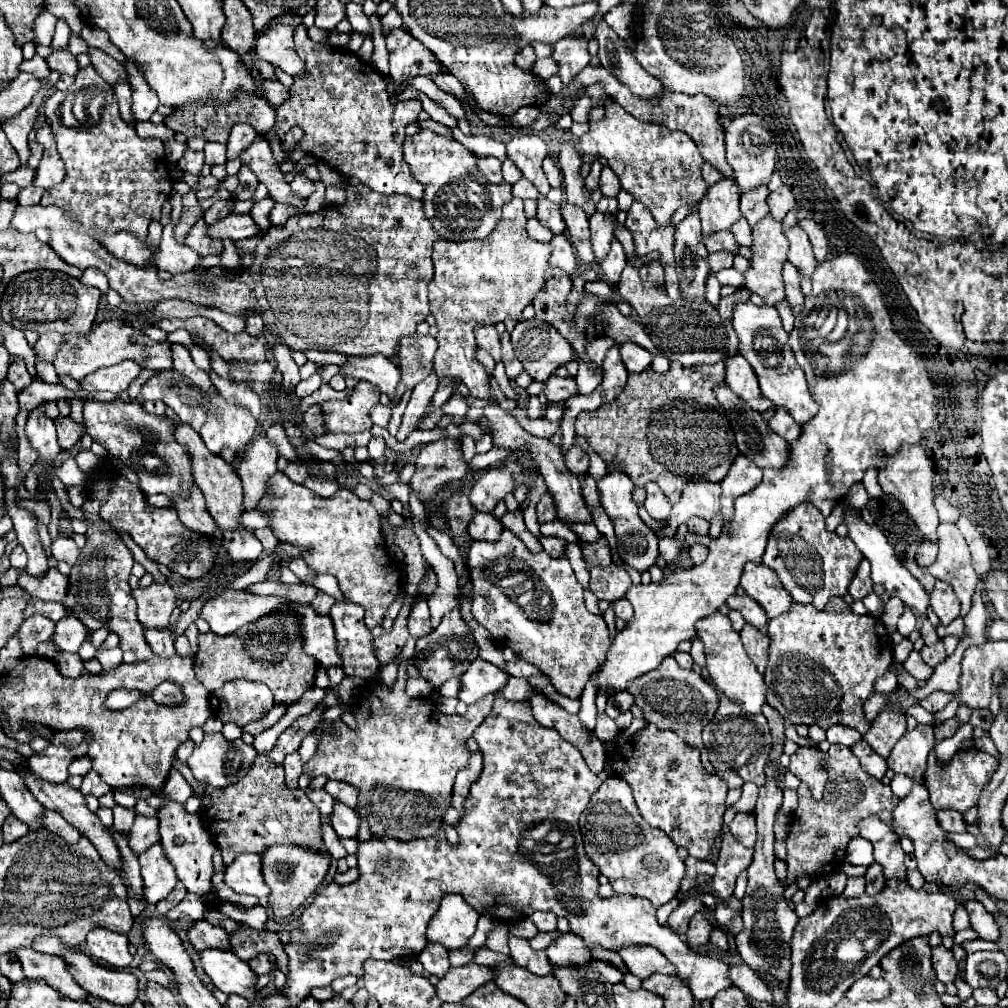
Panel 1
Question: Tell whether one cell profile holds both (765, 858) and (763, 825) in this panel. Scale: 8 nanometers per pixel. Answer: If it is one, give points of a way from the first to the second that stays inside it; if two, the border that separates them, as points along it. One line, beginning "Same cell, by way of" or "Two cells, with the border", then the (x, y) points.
Same cell, by way of (767, 842)

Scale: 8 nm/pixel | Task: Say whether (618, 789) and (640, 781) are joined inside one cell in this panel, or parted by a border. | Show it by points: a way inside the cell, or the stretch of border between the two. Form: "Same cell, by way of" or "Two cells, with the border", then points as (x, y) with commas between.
Two cells, with the border (615, 775), (623, 778), (632, 787), (636, 807), (640, 811), (642, 818), (645, 818), (650, 823), (650, 826), (663, 830), (677, 847)

